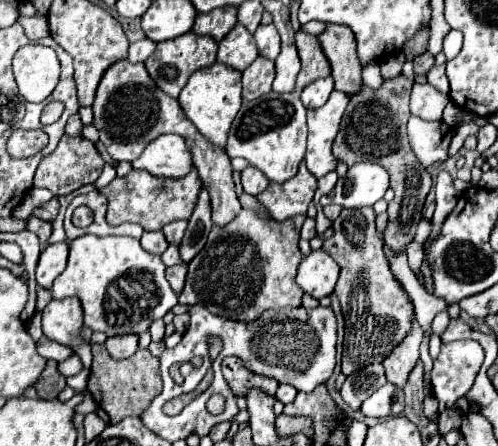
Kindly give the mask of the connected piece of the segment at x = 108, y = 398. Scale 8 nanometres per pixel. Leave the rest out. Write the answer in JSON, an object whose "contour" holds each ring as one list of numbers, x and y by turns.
{"contour":[[93,343,93,365,89,375,89,393,97,401,101,409,109,415,109,425,117,425,121,419,135,415,139,417,149,403,161,393,161,371,159,371,159,359,149,353,149,349,137,349,129,359,113,359,109,357,107,349,103,345]]}

